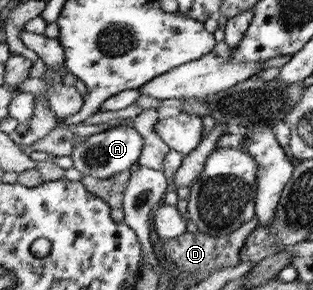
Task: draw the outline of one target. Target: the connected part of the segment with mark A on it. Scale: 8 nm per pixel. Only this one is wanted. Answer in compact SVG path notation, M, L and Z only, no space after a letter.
M118 125L103 132L80 137L71 152L73 167L83 175L103 179L124 172L139 162L143 147L142 135L131 125Z

